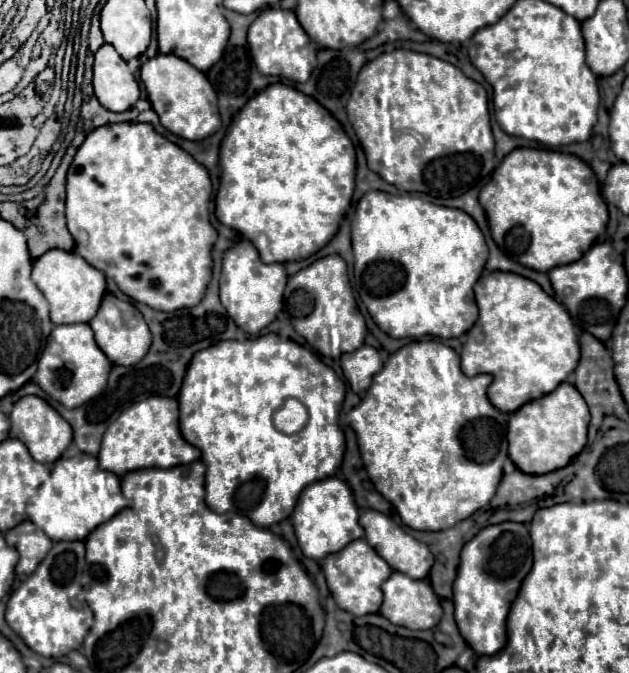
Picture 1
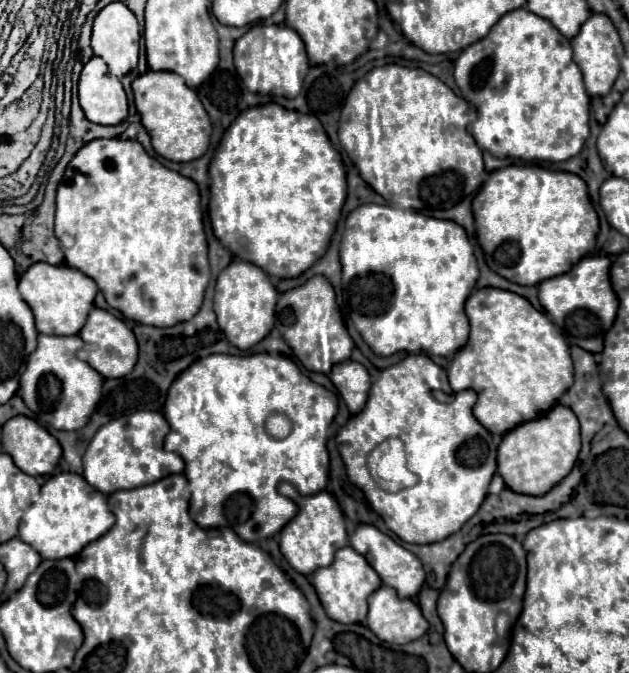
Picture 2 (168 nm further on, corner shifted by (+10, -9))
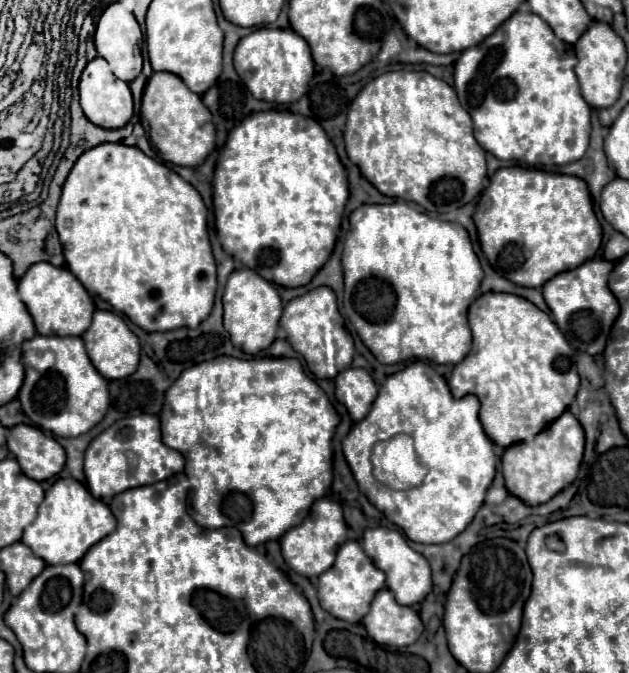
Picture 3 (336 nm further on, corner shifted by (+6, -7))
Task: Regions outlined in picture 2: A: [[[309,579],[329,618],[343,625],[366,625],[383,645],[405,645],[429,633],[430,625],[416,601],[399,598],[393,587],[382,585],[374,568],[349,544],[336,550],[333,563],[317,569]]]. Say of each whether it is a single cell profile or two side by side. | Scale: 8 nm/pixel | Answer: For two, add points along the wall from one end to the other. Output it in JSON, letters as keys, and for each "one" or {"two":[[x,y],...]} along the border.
{"A":{"two":[[381,584],[367,598],[366,624]]}}

